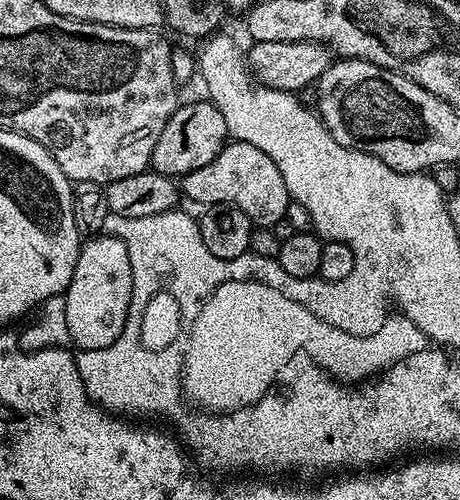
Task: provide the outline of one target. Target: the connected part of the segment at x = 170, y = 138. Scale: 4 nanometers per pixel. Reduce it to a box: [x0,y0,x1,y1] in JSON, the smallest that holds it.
[151,100,229,176]

